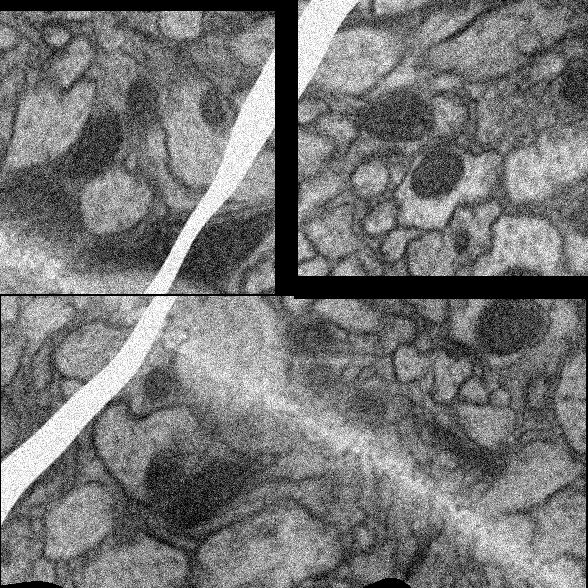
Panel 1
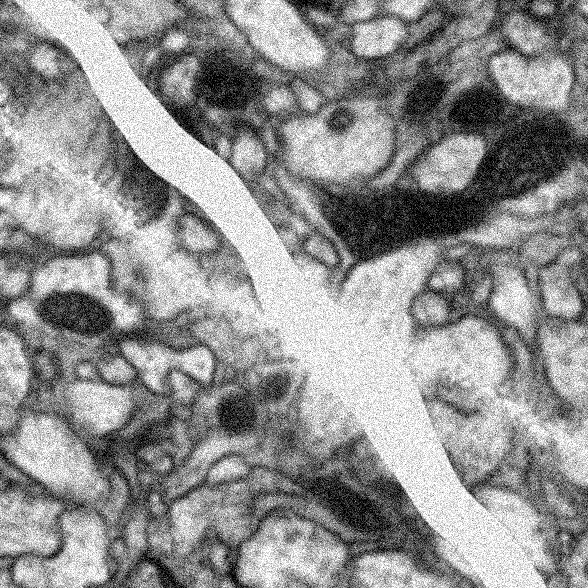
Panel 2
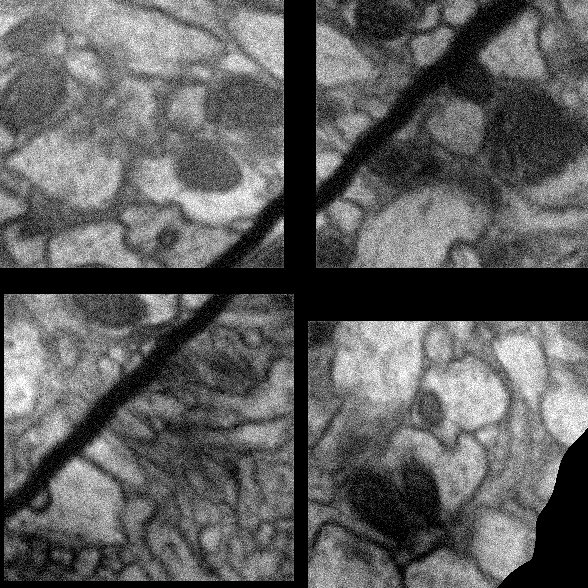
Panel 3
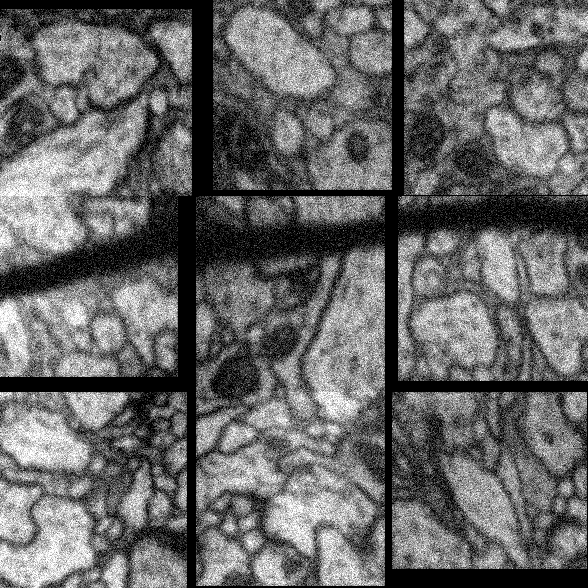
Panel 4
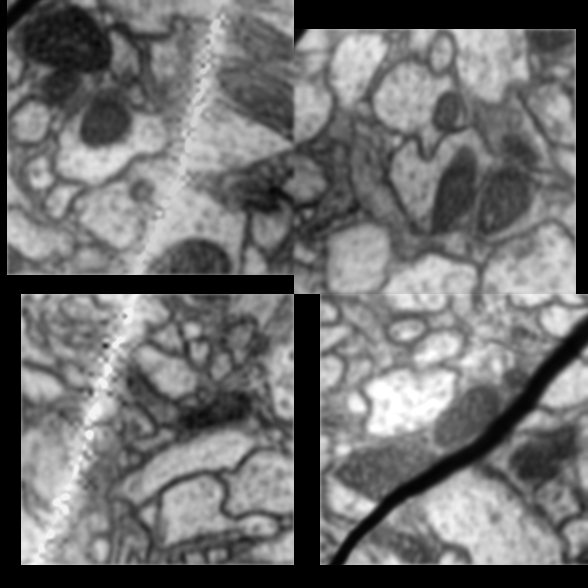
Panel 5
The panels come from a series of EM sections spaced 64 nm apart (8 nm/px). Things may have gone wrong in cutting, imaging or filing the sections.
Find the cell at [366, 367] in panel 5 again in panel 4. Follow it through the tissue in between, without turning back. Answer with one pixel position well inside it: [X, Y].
[582, 137]

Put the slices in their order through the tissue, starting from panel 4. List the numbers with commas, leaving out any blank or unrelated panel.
4, 2, 1, 3, 5

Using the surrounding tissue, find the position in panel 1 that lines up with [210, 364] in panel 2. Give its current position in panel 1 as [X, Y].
[397, 363]

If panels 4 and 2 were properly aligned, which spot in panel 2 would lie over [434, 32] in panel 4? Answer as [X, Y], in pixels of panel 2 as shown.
[433, 2]

